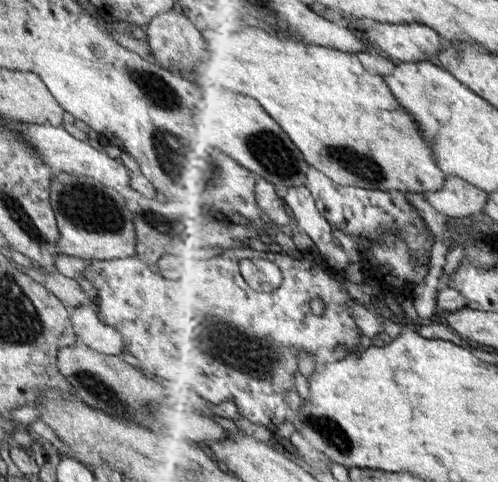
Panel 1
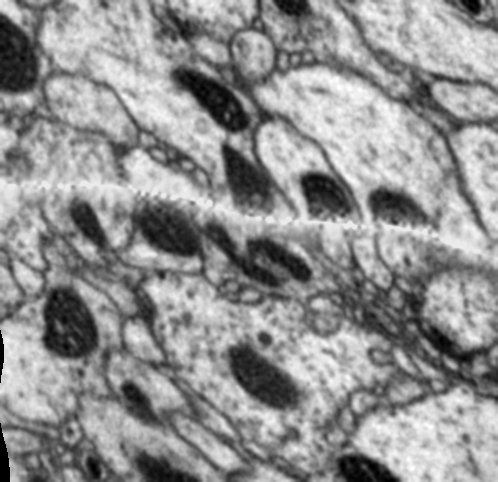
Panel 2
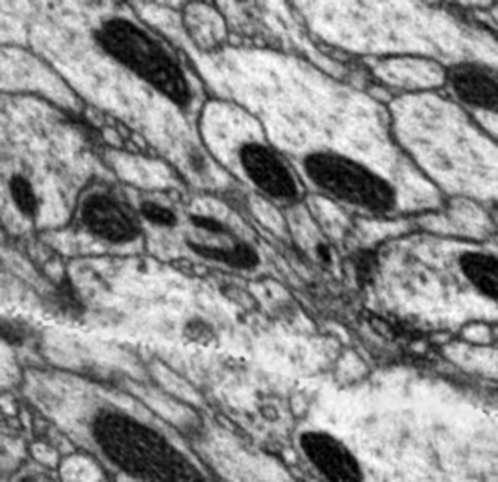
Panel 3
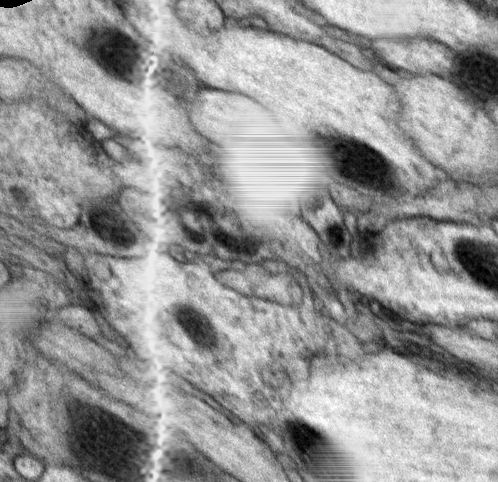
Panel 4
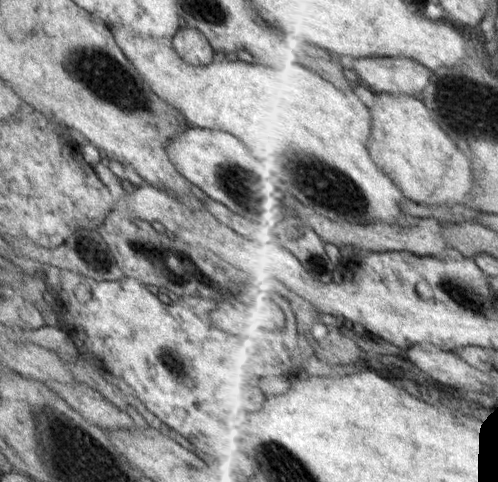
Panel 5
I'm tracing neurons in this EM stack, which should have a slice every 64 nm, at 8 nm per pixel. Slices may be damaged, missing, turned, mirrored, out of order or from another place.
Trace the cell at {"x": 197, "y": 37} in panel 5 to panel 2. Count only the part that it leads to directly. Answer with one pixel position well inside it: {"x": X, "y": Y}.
{"x": 254, "y": 55}

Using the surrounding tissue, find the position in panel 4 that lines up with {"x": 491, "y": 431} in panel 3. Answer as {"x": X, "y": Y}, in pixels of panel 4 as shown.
{"x": 497, "y": 430}

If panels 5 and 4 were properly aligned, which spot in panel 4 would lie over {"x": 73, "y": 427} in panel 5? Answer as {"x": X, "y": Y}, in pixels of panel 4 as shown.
{"x": 91, "y": 407}

